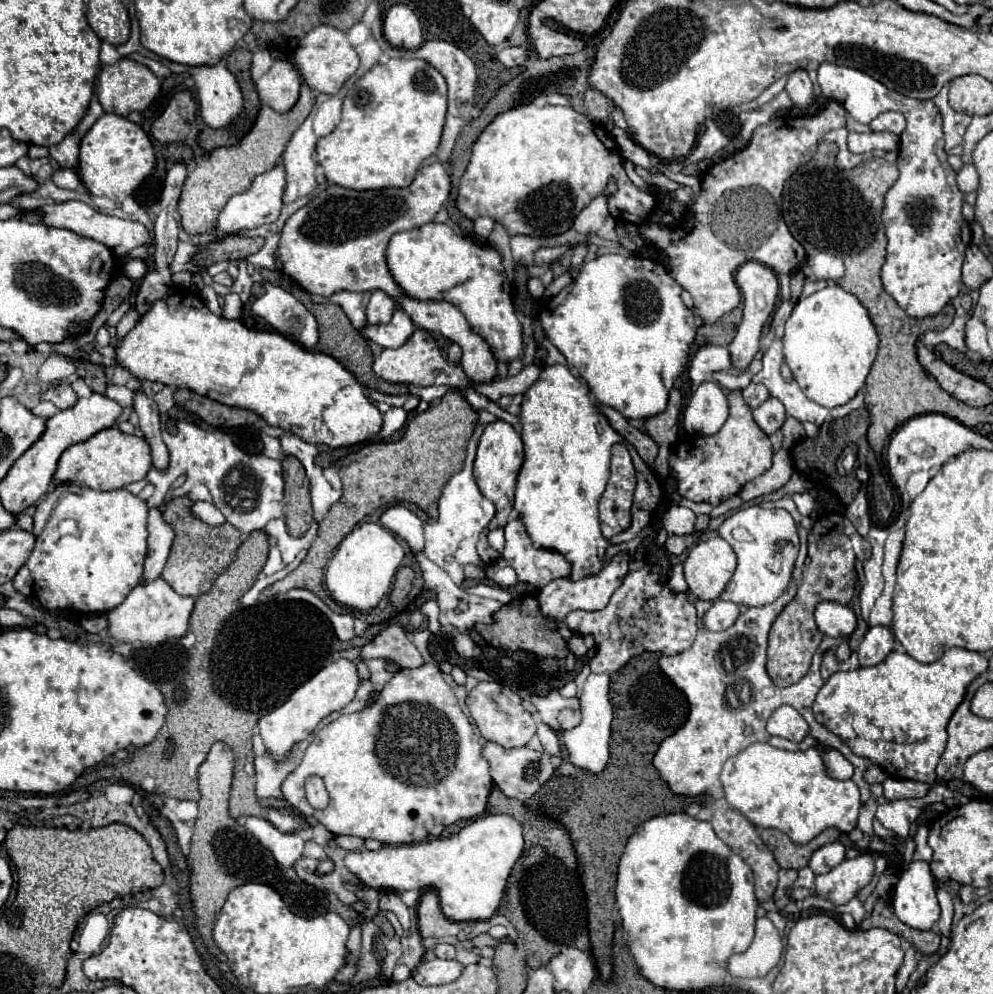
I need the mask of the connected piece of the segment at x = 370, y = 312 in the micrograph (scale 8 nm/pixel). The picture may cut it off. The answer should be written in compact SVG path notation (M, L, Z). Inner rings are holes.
M374 291L370 297L370 303L366 307L366 317L370 325L388 323L394 313L394 301L384 291Z

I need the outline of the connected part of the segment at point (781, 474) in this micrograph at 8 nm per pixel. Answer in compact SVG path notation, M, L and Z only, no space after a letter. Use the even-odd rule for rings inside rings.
M780 449L778 453L774 453L772 467L742 487L742 491L740 491L742 501L750 501L758 495L766 495L766 493L780 489L782 485L786 485L786 481L790 479L792 473L794 473L794 465L792 465L790 453L786 449Z

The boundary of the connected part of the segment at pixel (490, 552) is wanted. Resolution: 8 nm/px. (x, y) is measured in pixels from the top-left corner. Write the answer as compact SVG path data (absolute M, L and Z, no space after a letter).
M494 421L490 423L482 437L480 437L480 443L478 443L478 453L476 453L476 461L474 461L474 477L476 477L476 483L478 483L478 489L482 491L482 495L490 501L494 501L494 507L496 507L496 515L494 519L488 523L488 527L480 533L480 541L478 541L478 555L480 559L488 565L492 561L496 561L500 557L498 551L494 551L488 541L486 541L486 535L490 531L490 527L504 527L508 523L508 515L512 511L512 503L514 503L514 485L516 485L516 477L518 477L518 471L522 467L522 461L524 461L524 447L522 447L522 439L520 435L514 431L514 427L506 421Z

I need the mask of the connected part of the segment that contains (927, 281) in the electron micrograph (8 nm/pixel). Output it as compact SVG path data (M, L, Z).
M896 91L880 95L880 111L892 109L906 117L906 129L900 135L898 179L884 195L882 223L886 227L886 263L880 277L884 289L912 317L928 317L942 311L962 289L960 269L964 251L970 245L970 225L962 217L964 197L956 185L956 171L948 165L944 153L942 115L930 99L910 99Z

